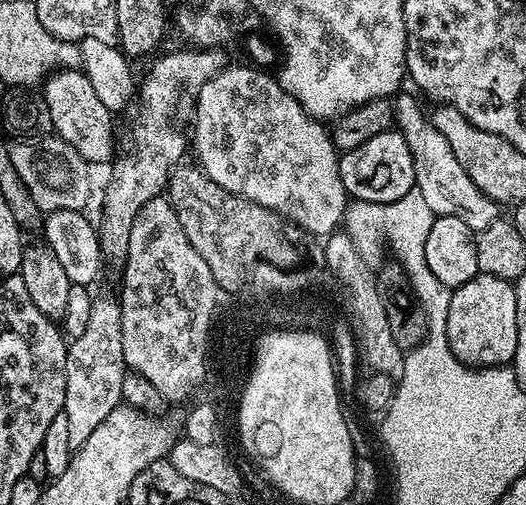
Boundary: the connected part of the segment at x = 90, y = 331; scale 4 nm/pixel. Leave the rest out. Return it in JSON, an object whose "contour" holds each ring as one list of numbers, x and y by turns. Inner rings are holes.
{"contour":[[115,293,99,294,93,297,90,304,90,321,86,332,82,336,71,339,67,343,68,355,66,356,66,400,64,401,63,414,66,416,70,431,70,444,78,447,86,444,94,428,114,412,114,408,122,402,122,380,126,373,124,357,122,356,122,312,120,300]]}

